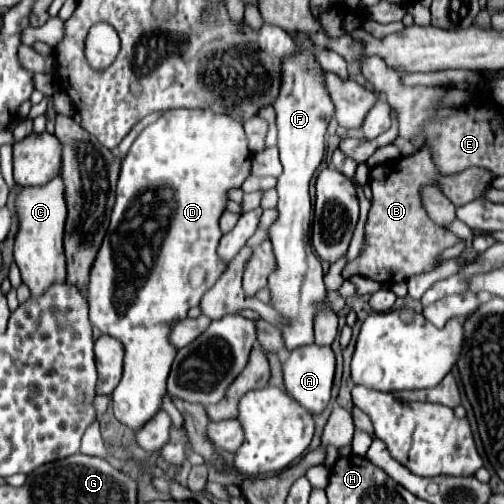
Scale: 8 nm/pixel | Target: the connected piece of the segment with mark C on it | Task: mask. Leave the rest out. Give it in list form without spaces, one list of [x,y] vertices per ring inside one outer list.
[[[57,175],[47,185],[23,187],[15,199],[15,211],[19,231],[15,237],[15,261],[21,269],[23,283],[29,285],[31,295],[45,293],[55,281],[65,279],[65,255],[63,255],[63,231],[67,219],[67,201],[63,177]]]

